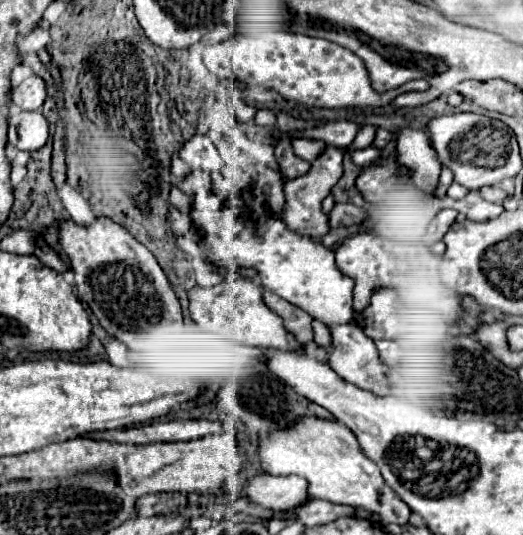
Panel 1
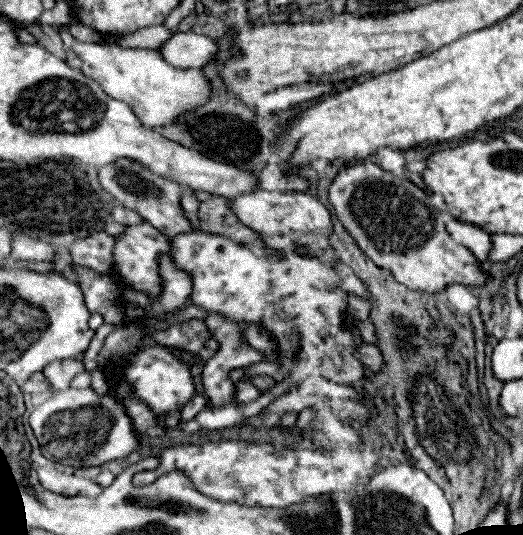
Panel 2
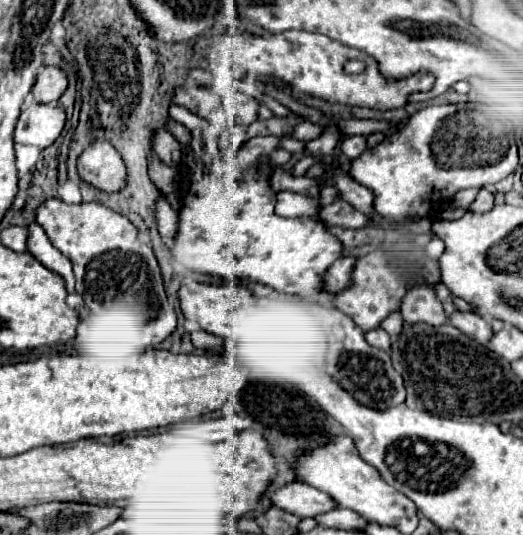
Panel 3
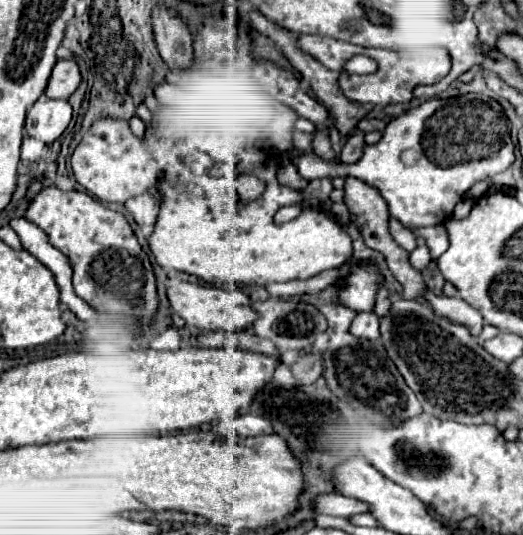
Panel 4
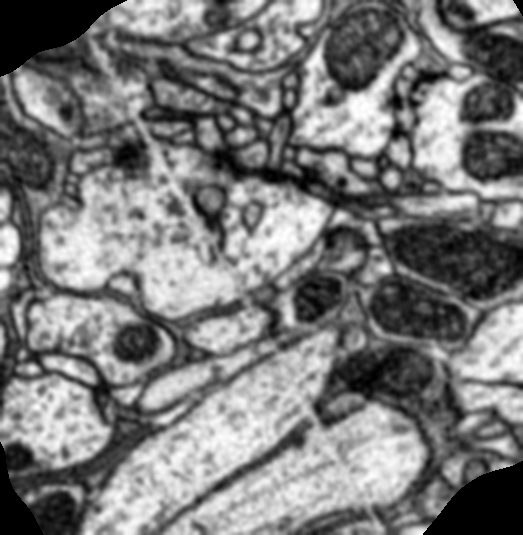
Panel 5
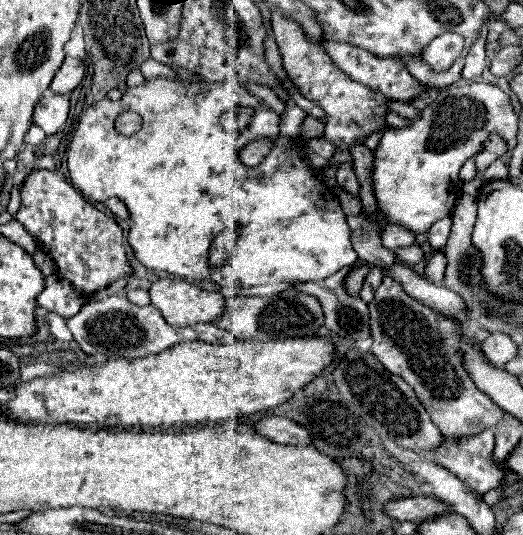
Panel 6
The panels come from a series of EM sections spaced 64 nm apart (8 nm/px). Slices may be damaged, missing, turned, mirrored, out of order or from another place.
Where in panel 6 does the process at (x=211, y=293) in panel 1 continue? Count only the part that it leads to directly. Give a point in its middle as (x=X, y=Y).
(x=183, y=304)

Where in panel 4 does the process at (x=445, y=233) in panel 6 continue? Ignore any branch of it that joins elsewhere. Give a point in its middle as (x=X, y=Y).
(x=437, y=239)

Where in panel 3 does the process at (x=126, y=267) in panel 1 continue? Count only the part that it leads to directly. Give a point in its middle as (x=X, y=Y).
(x=117, y=276)

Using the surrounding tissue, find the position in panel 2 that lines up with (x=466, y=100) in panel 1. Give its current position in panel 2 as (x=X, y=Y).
(x=95, y=473)

